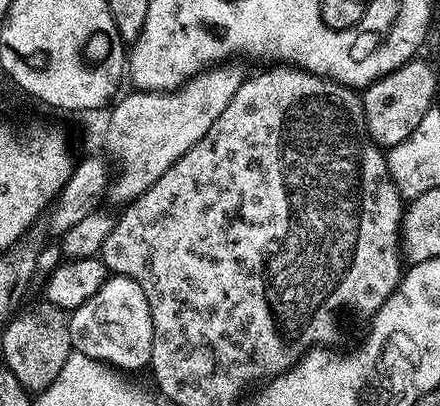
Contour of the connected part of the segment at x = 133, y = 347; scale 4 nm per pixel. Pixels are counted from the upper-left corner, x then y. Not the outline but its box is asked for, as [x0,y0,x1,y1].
[67,277,155,372]

